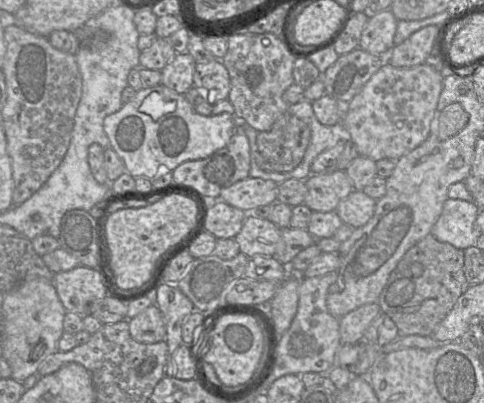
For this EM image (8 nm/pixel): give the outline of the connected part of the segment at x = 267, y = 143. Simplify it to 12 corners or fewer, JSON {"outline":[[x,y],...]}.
{"outline":[[286,112],[258,131],[257,165],[290,172],[310,143],[310,126]]}

